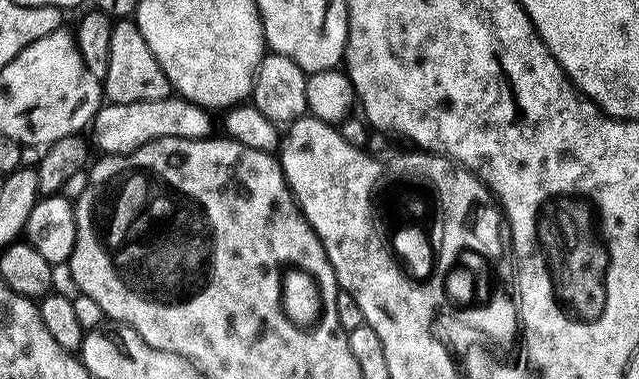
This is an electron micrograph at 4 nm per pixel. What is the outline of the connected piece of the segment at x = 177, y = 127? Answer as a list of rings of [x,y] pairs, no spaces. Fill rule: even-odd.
[[[170,95],[163,99],[150,99],[147,103],[102,104],[91,122],[91,141],[105,155],[134,153],[139,147],[155,139],[195,139],[204,141],[212,138],[214,114],[186,97]]]

